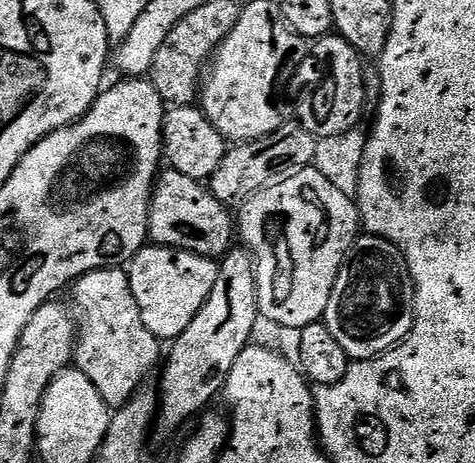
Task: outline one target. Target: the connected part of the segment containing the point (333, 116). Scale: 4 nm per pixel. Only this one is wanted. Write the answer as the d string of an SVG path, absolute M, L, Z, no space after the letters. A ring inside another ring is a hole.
M337 33L323 36L313 43L313 55L323 59L327 66L327 76L319 87L319 92L311 99L308 107L303 107L297 115L298 122L302 123L309 133L313 133L316 140L331 137L346 136L346 131L351 131L364 118L363 106L365 105L365 90L362 85L362 69L364 60L358 51L353 49Z

